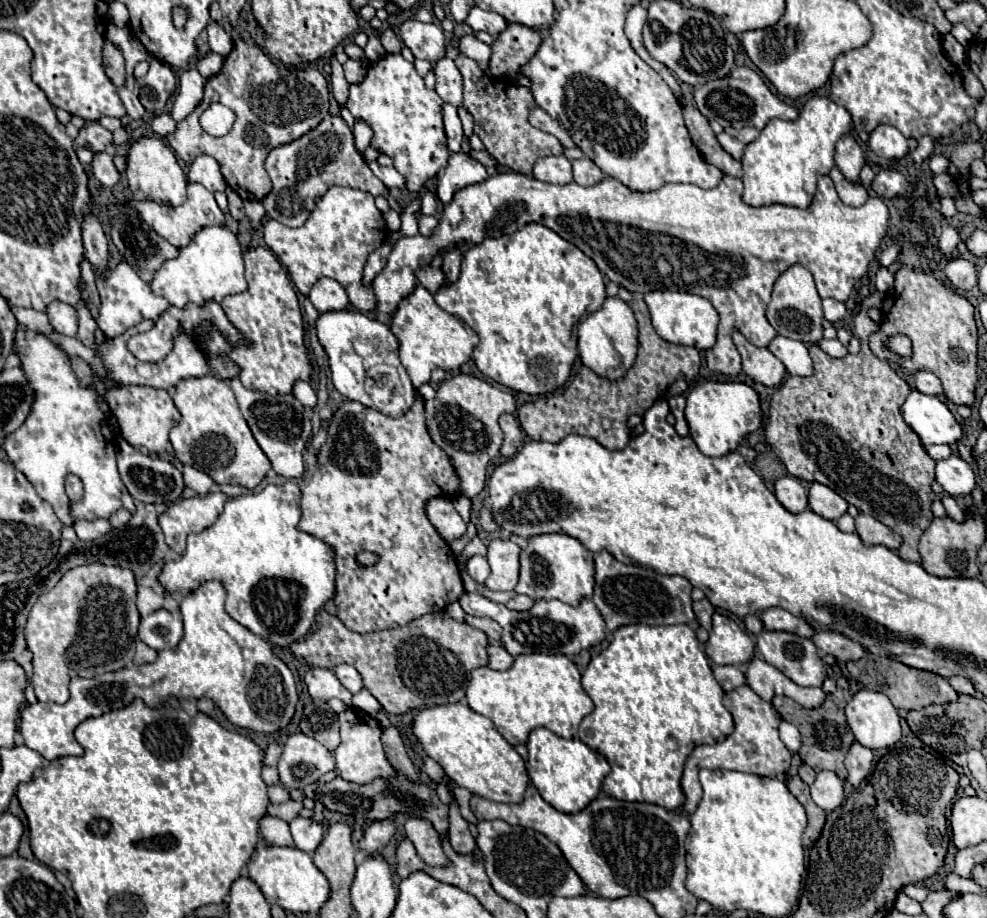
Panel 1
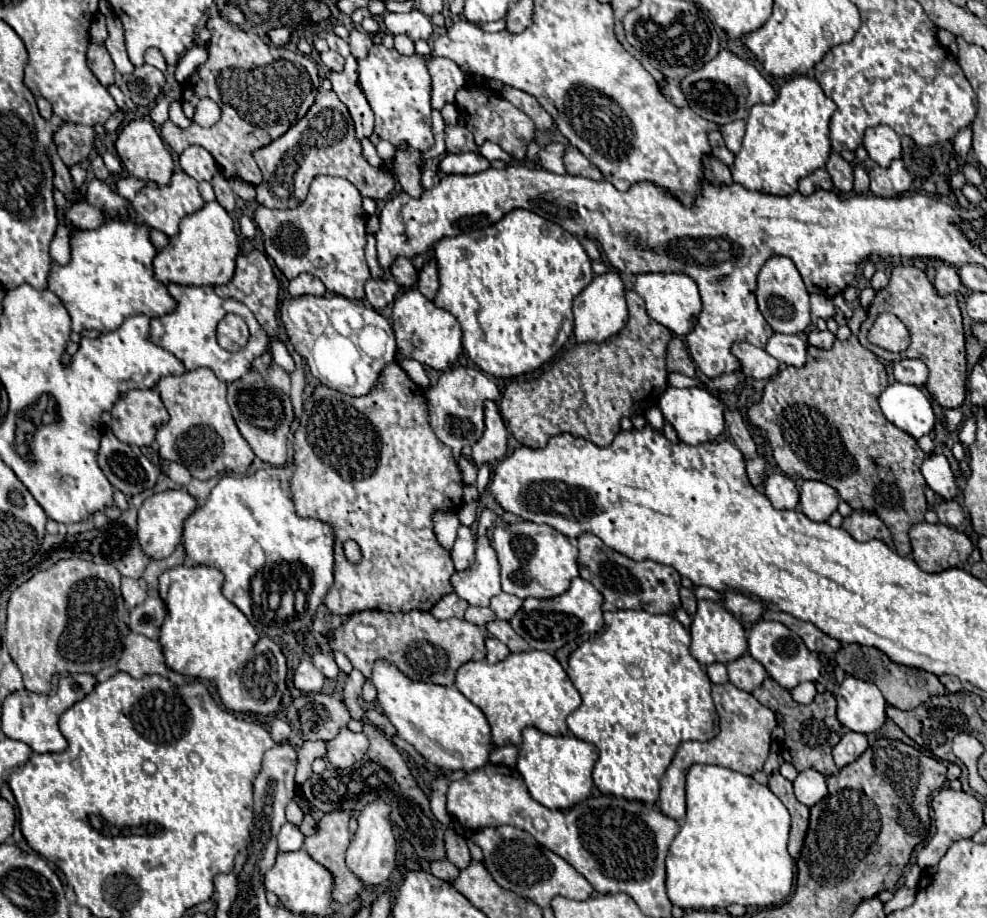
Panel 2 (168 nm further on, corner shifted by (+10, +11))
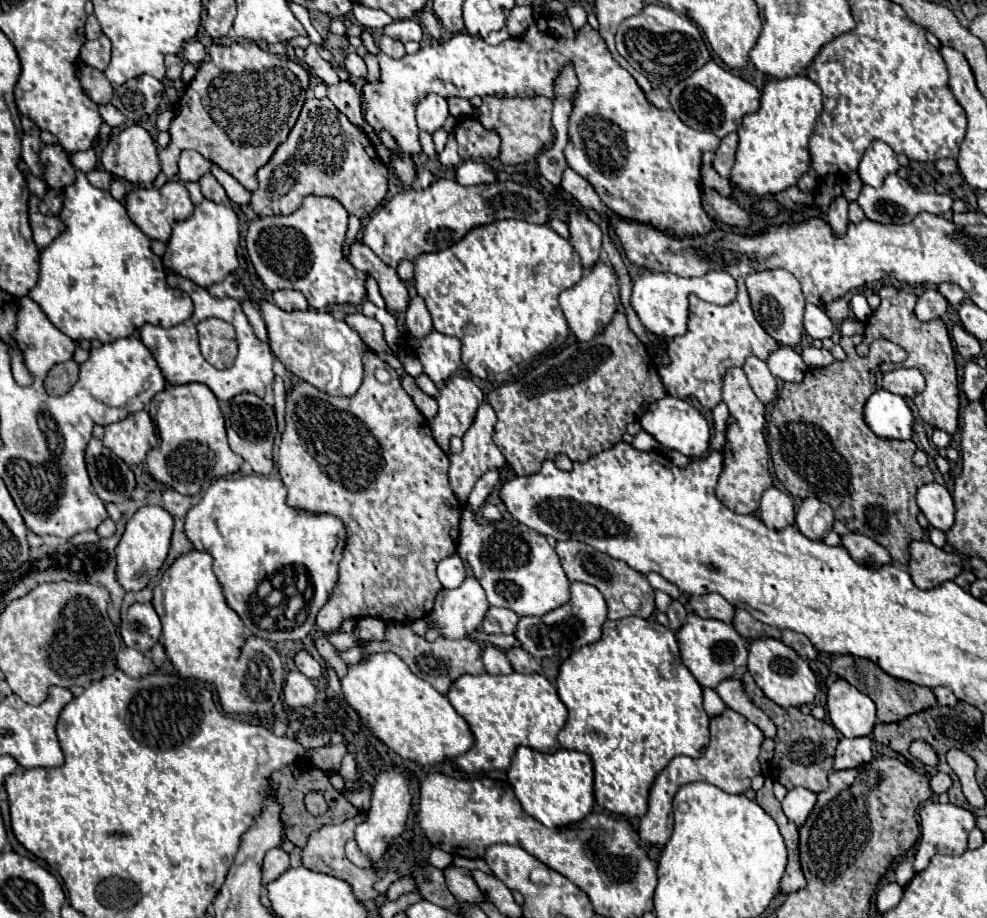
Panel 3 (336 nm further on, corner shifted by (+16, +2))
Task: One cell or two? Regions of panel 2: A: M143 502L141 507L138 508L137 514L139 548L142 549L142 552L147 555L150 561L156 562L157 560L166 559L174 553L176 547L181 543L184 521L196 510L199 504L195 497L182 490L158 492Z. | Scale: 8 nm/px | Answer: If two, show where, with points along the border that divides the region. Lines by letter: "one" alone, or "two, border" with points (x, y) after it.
A: one

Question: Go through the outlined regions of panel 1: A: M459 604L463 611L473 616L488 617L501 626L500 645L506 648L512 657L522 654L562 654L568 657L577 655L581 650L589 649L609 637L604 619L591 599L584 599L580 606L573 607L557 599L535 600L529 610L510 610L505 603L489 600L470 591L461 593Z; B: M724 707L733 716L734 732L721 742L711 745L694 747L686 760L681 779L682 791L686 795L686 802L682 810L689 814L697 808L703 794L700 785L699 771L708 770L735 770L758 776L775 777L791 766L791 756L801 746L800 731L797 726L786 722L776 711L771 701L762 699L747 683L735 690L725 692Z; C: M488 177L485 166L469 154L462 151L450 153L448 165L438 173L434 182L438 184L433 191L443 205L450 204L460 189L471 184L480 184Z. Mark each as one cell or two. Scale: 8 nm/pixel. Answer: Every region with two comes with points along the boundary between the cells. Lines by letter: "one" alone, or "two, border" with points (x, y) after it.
A: one
B: two, border (783, 719), (778, 724), (779, 738), (792, 752)
C: one

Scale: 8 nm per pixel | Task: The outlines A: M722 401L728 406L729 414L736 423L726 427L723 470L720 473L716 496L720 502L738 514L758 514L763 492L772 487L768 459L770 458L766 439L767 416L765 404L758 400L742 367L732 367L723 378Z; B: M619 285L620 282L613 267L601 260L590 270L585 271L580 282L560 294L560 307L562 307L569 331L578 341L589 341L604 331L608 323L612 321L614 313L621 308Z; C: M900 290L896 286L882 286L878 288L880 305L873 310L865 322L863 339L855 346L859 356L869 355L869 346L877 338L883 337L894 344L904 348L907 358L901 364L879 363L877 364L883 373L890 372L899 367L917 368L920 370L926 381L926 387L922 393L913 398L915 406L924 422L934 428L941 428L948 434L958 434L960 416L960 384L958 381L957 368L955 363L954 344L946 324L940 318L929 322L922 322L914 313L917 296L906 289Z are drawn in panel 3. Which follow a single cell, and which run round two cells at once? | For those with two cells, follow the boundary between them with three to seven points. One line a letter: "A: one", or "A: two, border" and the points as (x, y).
A: one
B: one
C: one

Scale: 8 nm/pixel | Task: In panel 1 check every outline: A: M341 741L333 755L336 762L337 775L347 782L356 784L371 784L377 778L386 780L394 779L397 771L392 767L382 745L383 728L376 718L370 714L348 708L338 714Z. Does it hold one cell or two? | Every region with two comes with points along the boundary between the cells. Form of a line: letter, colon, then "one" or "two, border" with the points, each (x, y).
A: one

